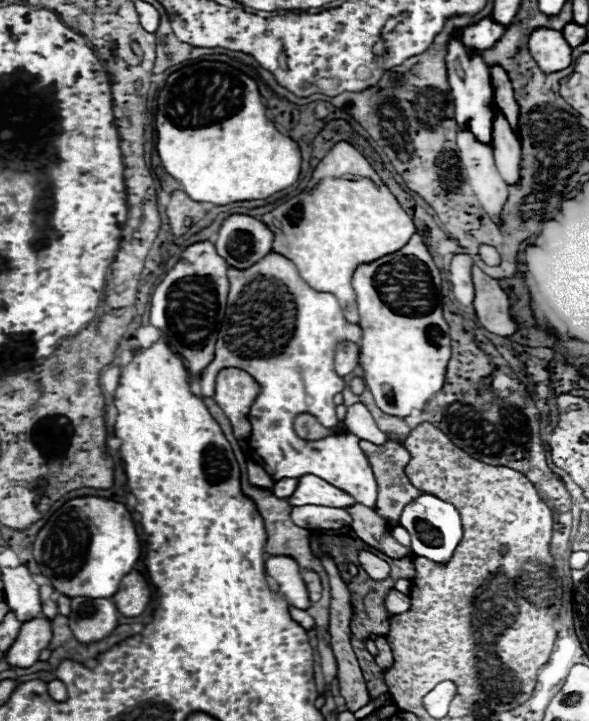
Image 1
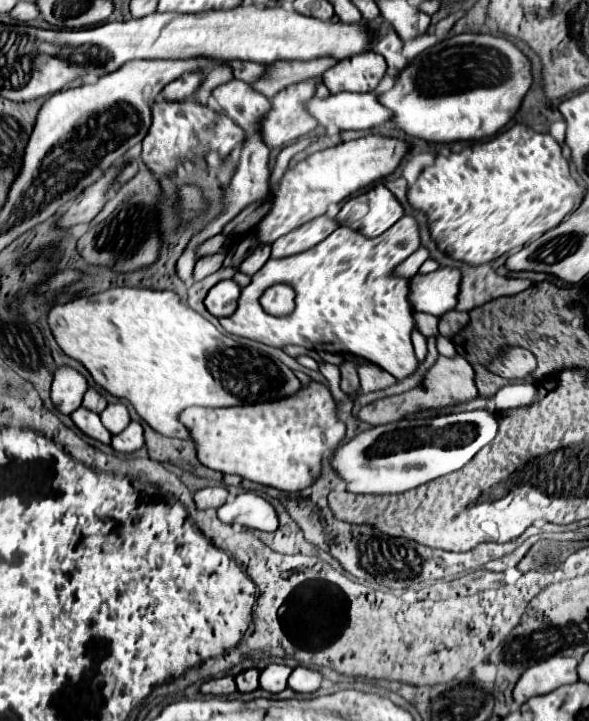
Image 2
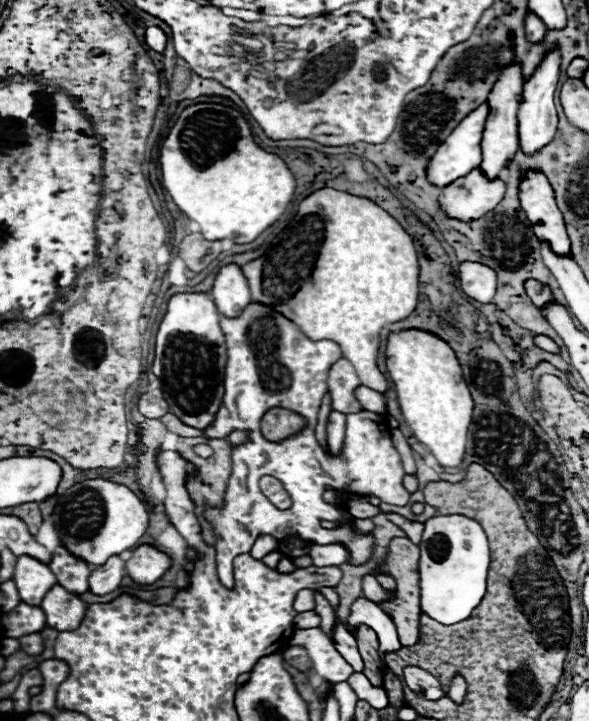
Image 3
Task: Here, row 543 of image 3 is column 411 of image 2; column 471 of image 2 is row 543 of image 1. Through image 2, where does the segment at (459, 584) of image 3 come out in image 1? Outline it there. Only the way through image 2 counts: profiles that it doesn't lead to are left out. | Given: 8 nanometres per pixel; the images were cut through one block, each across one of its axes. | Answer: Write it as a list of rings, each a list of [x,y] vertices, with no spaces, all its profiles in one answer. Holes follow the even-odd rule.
[[[422,494],[414,502],[410,502],[400,516],[400,526],[404,526],[410,532],[412,544],[410,548],[414,550],[416,556],[424,556],[434,560],[436,564],[448,564],[450,558],[454,556],[458,544],[462,542],[464,530],[462,530],[462,518],[450,502],[444,502],[432,494]]]

